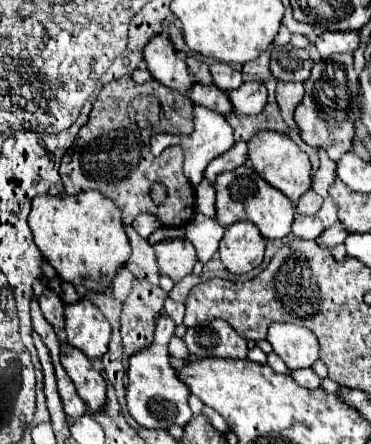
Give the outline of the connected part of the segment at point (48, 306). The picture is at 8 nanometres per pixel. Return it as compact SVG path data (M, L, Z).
M44 289L44 293L38 297L38 303L40 303L40 309L46 317L46 321L56 329L64 329L64 303L62 299L52 291L52 289Z

